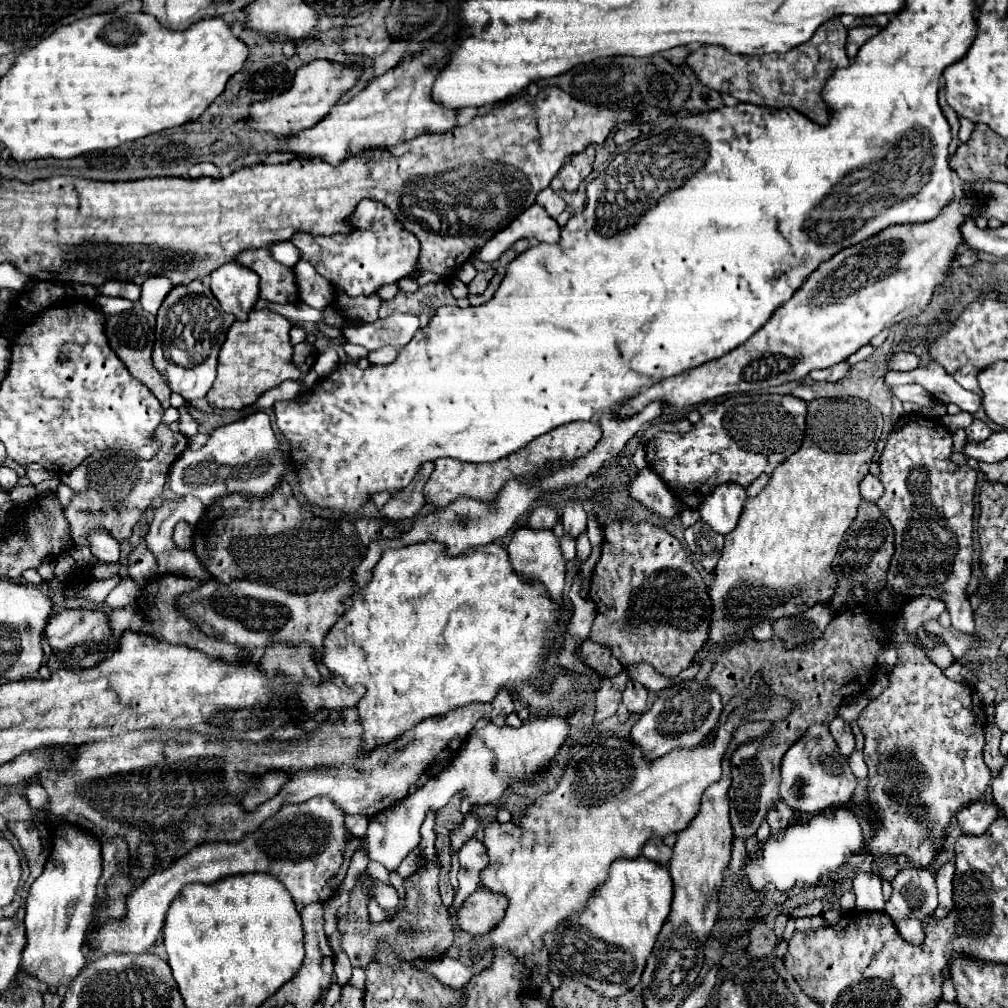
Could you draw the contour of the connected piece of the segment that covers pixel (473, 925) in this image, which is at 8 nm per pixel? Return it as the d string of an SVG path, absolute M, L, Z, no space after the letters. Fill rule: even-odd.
M479 888L457 908L457 924L471 936L479 936L501 920L503 908L507 908L505 896L495 896L487 888Z

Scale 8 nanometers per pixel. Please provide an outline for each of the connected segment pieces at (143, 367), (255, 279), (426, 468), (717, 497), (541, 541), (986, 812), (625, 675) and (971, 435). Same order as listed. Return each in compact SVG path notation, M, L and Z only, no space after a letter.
M135 304L131 310L121 312L121 314L109 314L105 320L105 336L109 340L111 350L121 358L121 362L127 366L131 376L135 376L139 382L143 382L161 402L169 400L171 390L167 388L163 378L159 376L159 372L155 372L155 368L151 364L151 350L153 350L153 342L155 342L155 316L145 312L141 308L141 304Z
M235 262L223 264L215 272L211 272L211 290L225 312L231 312L237 320L247 320L247 314L255 310L255 304L259 300L259 276Z
M427 462L427 464L423 464L421 470L417 472L417 476L413 478L413 482L411 482L407 488L399 490L399 492L383 506L381 514L383 514L385 518L389 518L389 520L403 520L403 518L413 518L415 514L421 512L421 508L423 508L423 504L425 504L425 498L423 498L423 492L421 492L421 490L423 490L425 482L429 480L429 476L431 476L431 472L433 472L433 464Z
M721 484L699 506L701 518L719 534L729 534L741 516L747 490L741 484Z
M529 526L517 528L509 546L507 546L507 552L511 556L513 568L521 576L543 582L547 592L559 602L559 598L563 594L563 586L565 586L565 558L561 552L559 538L553 534L553 530L533 530Z
M973 802L957 812L957 824L967 834L983 834L997 816L999 810L993 802Z
M623 670L621 674L613 676L613 678L605 678L597 690L597 704L595 704L595 722L598 724L601 720L613 716L619 708L621 702L621 694L625 690L625 684L629 680L629 672Z
M973 420L973 424L969 428L965 428L967 432L967 440L975 440L975 442L981 442L985 440L989 434L991 434L991 428L983 422L983 420Z

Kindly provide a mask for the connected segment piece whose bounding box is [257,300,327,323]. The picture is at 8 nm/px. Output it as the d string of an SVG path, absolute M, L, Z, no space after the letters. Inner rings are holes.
M259 300L257 308L269 308L271 311L277 312L292 323L301 323L301 322L317 322L324 320L324 312L327 311L327 308L324 310L317 310L307 306L305 303L287 303L287 304L275 304L270 302L265 302L265 300Z

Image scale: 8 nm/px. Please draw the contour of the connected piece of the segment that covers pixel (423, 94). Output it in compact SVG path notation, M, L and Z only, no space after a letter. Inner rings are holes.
M433 42L427 50L415 56L405 56L395 68L373 78L355 98L337 104L327 118L313 128L283 136L283 152L299 158L319 158L331 166L339 166L347 156L359 156L359 152L373 148L383 148L395 156L403 156L403 152L409 150L409 142L417 136L439 134L455 128L457 110L449 110L431 100L431 88L447 60L449 48L445 42Z

